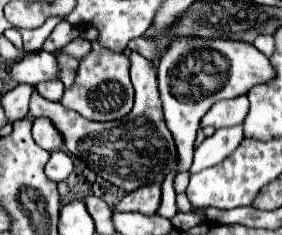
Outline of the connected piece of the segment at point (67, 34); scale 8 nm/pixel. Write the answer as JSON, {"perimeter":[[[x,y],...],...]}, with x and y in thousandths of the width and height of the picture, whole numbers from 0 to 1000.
{"perimeter":[[[216,89],[188,140],[174,149],[174,166],[160,174],[152,209],[174,217],[174,226],[209,226],[216,200],[230,200],[238,183],[252,183],[266,157],[280,157],[280,123],[238,89]]]}

